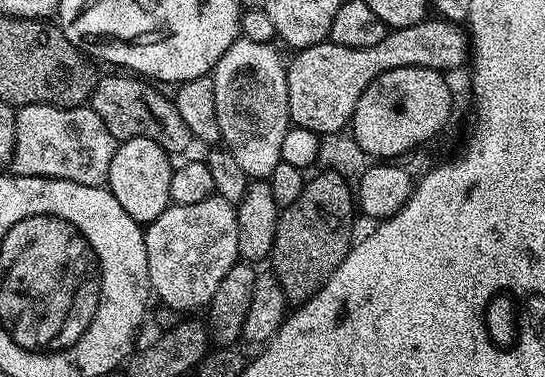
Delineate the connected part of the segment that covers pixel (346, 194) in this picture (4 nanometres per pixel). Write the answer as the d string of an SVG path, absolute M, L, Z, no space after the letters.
M322 170L314 178L307 179L306 187L296 196L296 200L290 206L285 207L278 215L276 224L276 236L270 249L268 259L269 269L274 279L280 284L287 303L301 304L306 302L316 292L322 290L322 285L330 279L332 272L336 272L339 264L345 260L352 243L354 234L354 210L356 214L356 194L345 177L331 170Z

